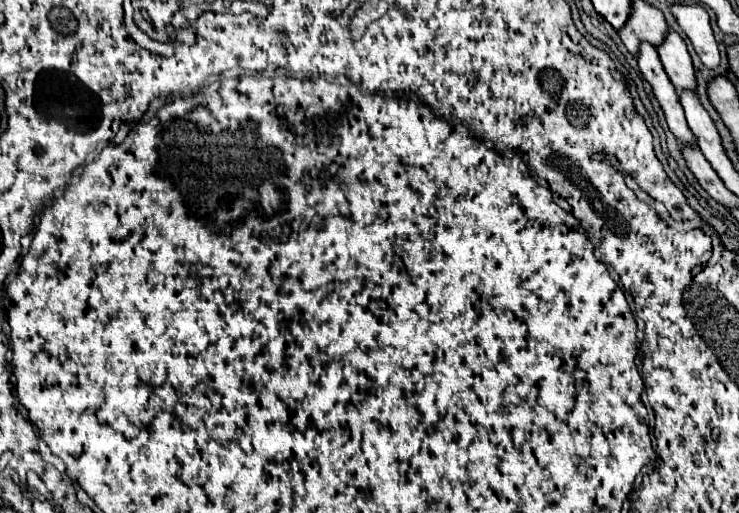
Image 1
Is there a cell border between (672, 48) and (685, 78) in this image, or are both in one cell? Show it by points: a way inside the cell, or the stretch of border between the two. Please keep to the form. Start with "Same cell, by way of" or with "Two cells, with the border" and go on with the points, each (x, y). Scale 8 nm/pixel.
Same cell, by way of (674, 63)

